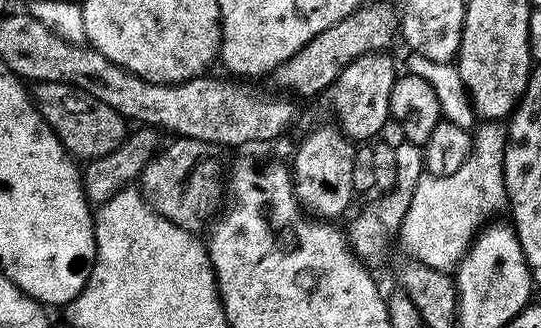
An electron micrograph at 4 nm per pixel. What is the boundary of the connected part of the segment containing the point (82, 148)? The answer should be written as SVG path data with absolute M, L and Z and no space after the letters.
M45 81L34 84L29 94L31 102L39 110L49 129L53 129L67 154L76 160L90 161L105 157L105 153L113 153L113 149L121 146L129 134L128 120L119 115L117 109L105 105L105 101L97 101L97 97L73 85Z

